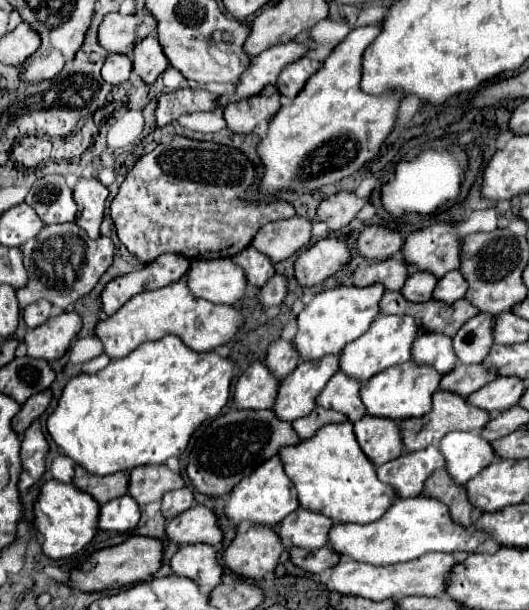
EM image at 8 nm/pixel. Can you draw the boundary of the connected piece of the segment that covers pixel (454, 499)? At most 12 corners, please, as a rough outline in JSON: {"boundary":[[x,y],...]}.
{"boundary":[[441,467],[425,483],[425,495],[443,501],[457,523],[471,525],[465,485]]}

